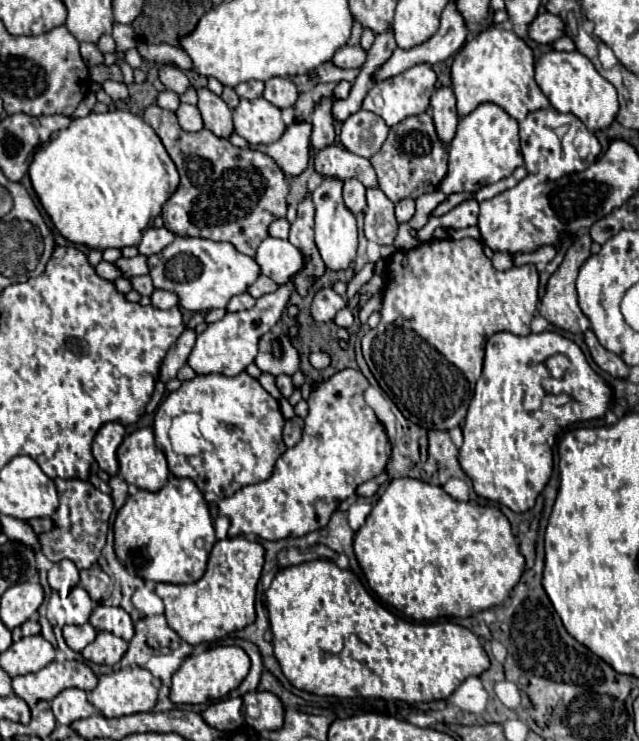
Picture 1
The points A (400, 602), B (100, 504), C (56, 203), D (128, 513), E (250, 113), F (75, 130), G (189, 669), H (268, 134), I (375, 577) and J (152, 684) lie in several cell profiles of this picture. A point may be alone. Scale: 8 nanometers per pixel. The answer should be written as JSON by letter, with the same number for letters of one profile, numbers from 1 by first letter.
{"A":1,"B":2,"C":3,"D":4,"E":5,"F":3,"G":6,"H":5,"I":1,"J":7}

